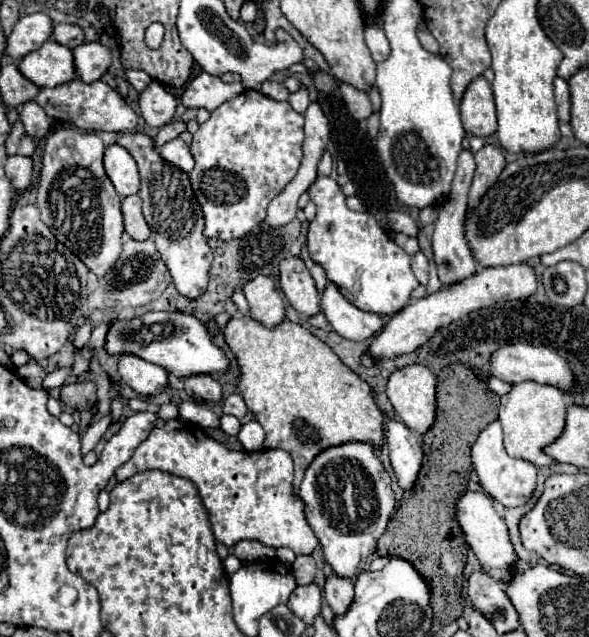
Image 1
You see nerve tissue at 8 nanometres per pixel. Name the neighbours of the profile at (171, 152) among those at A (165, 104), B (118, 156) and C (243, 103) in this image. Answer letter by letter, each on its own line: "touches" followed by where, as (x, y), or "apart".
A: apart
B: apart
C: touches (193, 159)

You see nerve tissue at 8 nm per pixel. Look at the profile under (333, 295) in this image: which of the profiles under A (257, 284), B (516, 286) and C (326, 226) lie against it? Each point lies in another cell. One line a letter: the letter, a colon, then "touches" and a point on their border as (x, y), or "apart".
A: apart
B: touches (381, 329)
C: touches (355, 305)

